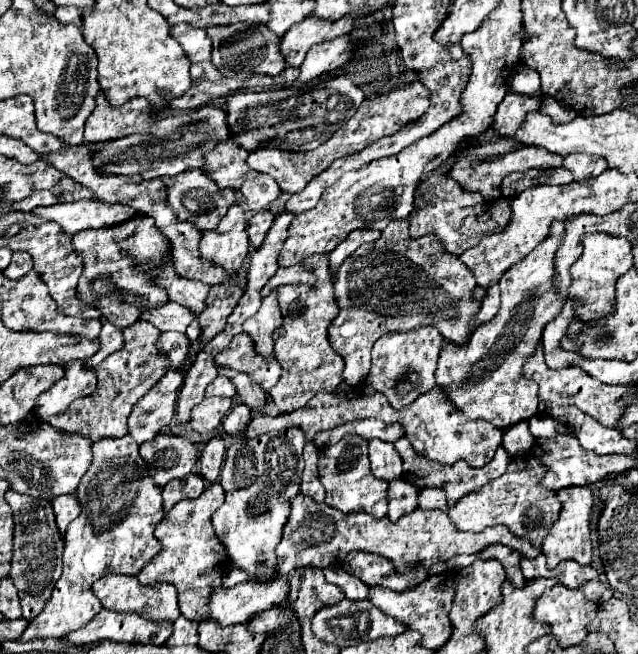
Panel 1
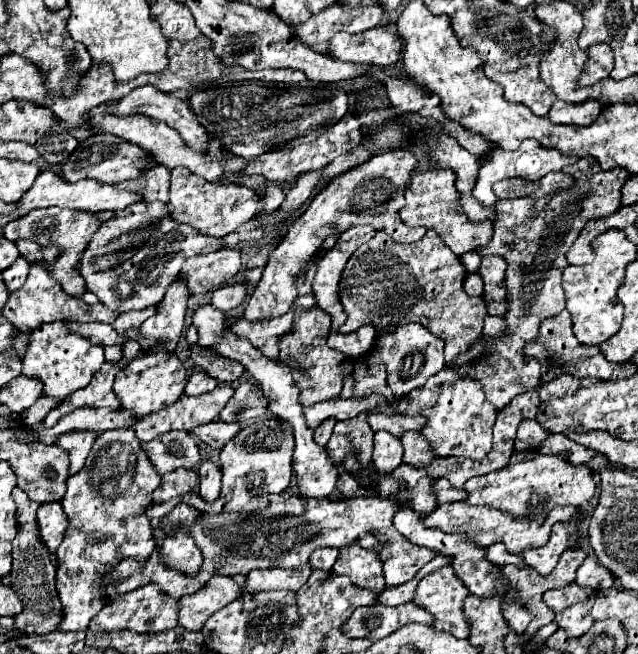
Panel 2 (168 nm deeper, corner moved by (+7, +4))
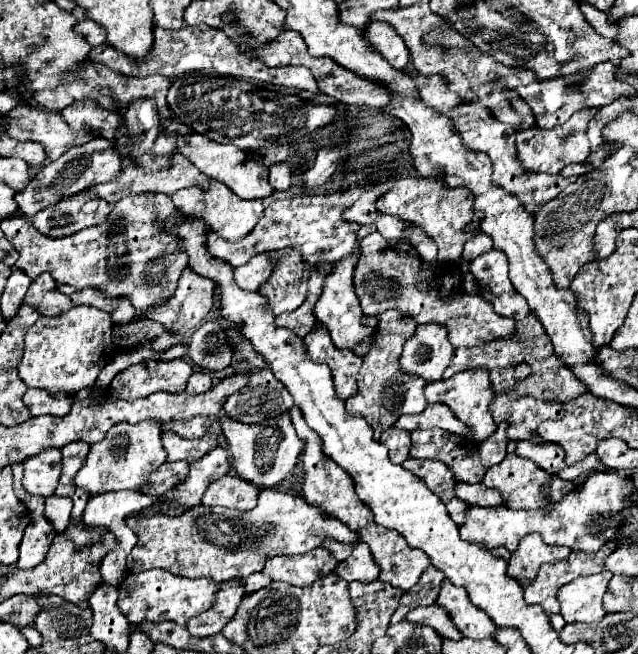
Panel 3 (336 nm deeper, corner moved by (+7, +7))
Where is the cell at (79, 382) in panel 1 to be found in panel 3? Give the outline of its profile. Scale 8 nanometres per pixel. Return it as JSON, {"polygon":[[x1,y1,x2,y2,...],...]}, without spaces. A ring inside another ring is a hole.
{"polygon":[[76,306,56,318,40,316,26,332,26,348,18,366,22,382,30,388,44,388,52,394,64,392,68,396,92,386,100,370,114,356,112,344,106,344,110,328,110,312,96,310,92,306]]}

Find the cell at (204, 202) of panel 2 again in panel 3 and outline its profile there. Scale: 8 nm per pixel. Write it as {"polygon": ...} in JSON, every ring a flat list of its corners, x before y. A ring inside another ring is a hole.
{"polygon":[[208,180,208,188,182,188,180,192,172,194,172,202,178,212,184,212,186,216,200,216,200,220,208,220,208,224,212,224,212,230,230,242,244,238,264,212,260,200,242,200,218,180]]}

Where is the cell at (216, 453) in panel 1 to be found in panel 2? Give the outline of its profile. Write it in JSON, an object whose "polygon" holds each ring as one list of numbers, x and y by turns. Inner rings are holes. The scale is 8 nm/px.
{"polygon":[[206,461,200,465,198,473,200,473,200,485,198,485,200,497,204,501,216,501,216,497,220,497,220,479,222,479,220,469,212,461]]}

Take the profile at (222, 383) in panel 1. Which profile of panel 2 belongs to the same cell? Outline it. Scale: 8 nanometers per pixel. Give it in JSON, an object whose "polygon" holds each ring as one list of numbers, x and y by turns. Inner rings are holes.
{"polygon":[[194,371,188,379,188,385,186,385,186,395,202,395,202,393,208,393,212,391,214,387,218,385,218,381,214,377,210,377,208,373,204,371]]}

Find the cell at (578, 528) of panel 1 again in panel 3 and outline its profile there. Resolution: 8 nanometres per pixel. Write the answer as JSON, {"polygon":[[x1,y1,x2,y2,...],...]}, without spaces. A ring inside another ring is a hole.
{"polygon":[[528,534,524,540,520,540,520,546,512,552,508,560,508,576,522,580,522,578,534,578,536,570,542,564,556,564,560,560,566,560,570,556,570,548,564,546,550,546,544,544,538,534]]}

